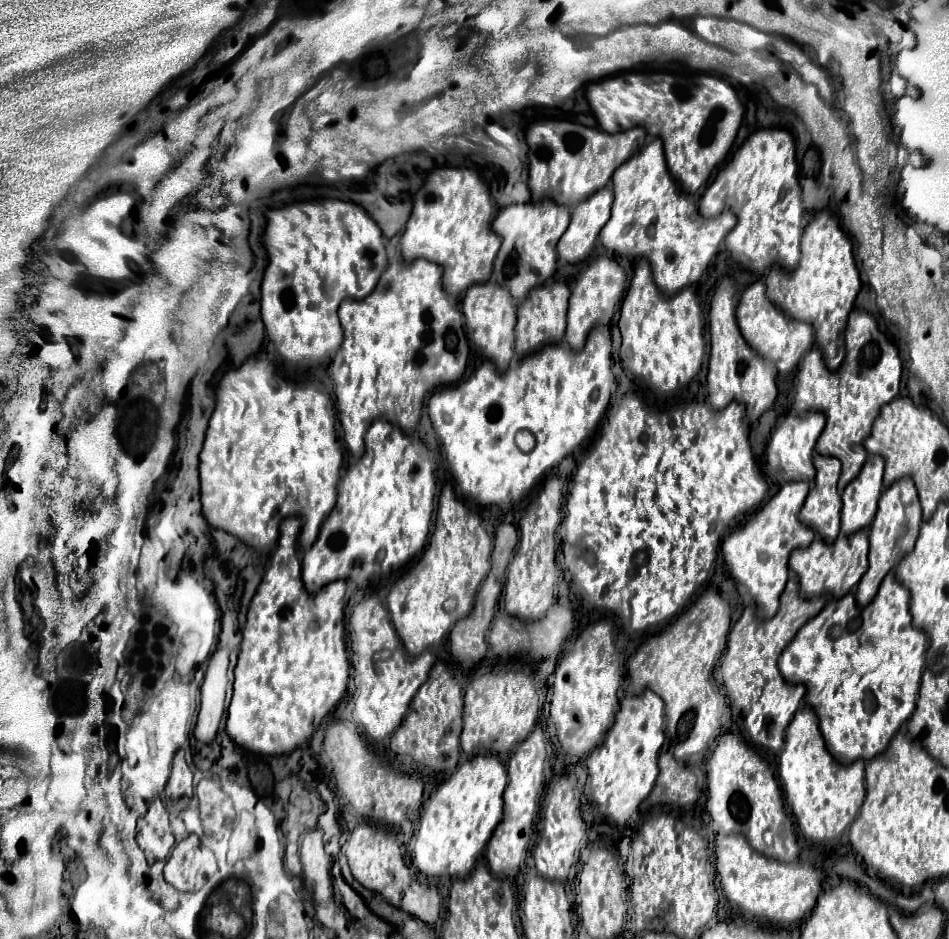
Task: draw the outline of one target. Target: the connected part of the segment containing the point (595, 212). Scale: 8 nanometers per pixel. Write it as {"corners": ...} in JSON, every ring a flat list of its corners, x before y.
{"corners":[[607,186,573,208,571,224,557,244,561,260,577,264,591,254,597,234,609,220,611,202,613,202,613,192,611,186]]}

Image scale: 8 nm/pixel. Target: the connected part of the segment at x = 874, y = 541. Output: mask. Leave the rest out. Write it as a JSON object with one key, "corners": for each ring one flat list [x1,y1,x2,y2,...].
{"corners":[[903,478,899,482,895,482,891,488,887,488,879,500,879,508,877,508,877,516,871,524,871,530,869,530,869,542,871,542,871,548,869,548,869,570,863,574,863,580,859,582,857,586,857,604,861,608,865,608,873,598,875,598,875,592,879,590,879,584,881,580,885,578,885,574,901,562,901,558,905,554,909,554,915,546,915,540,917,540,917,534,919,534,919,528,921,528,921,504,919,504,919,498,917,498,917,488,913,484,911,478]]}

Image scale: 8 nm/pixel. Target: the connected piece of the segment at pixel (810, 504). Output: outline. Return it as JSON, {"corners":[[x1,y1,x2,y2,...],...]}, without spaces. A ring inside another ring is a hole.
{"corners":[[815,454,815,488,809,492,799,520,819,532,823,540,835,540,839,534,839,512,841,512,841,496,837,492,837,480,841,472,841,462,837,458]]}

